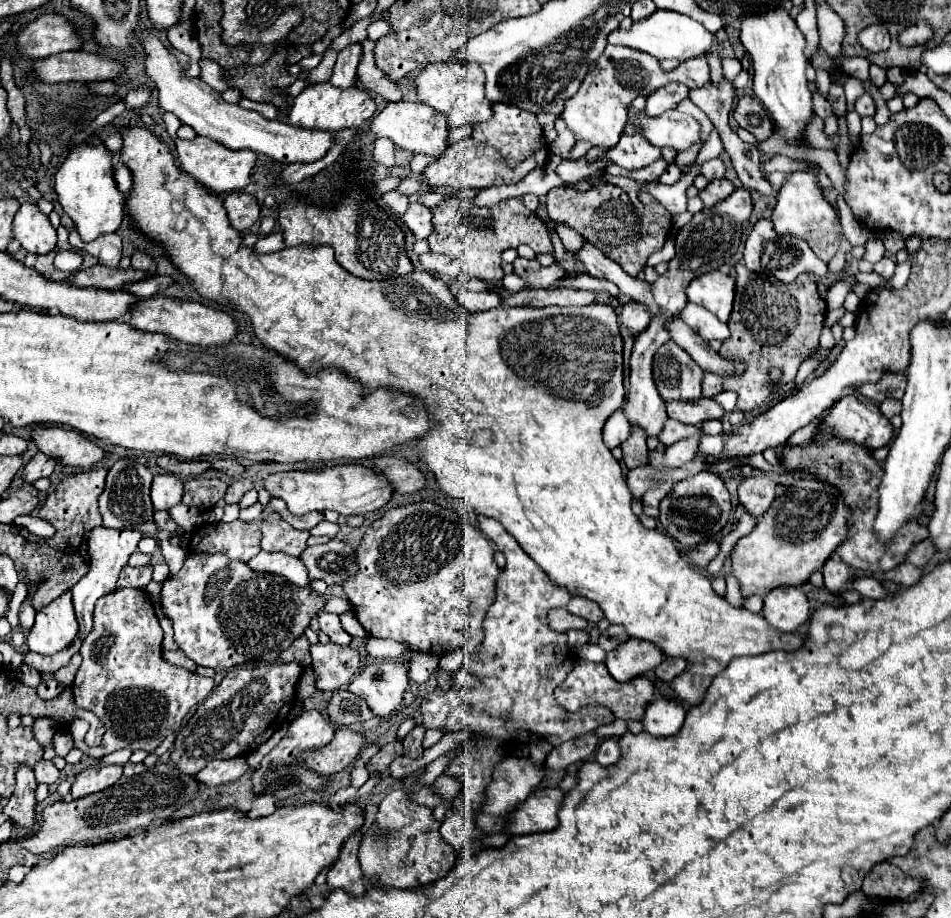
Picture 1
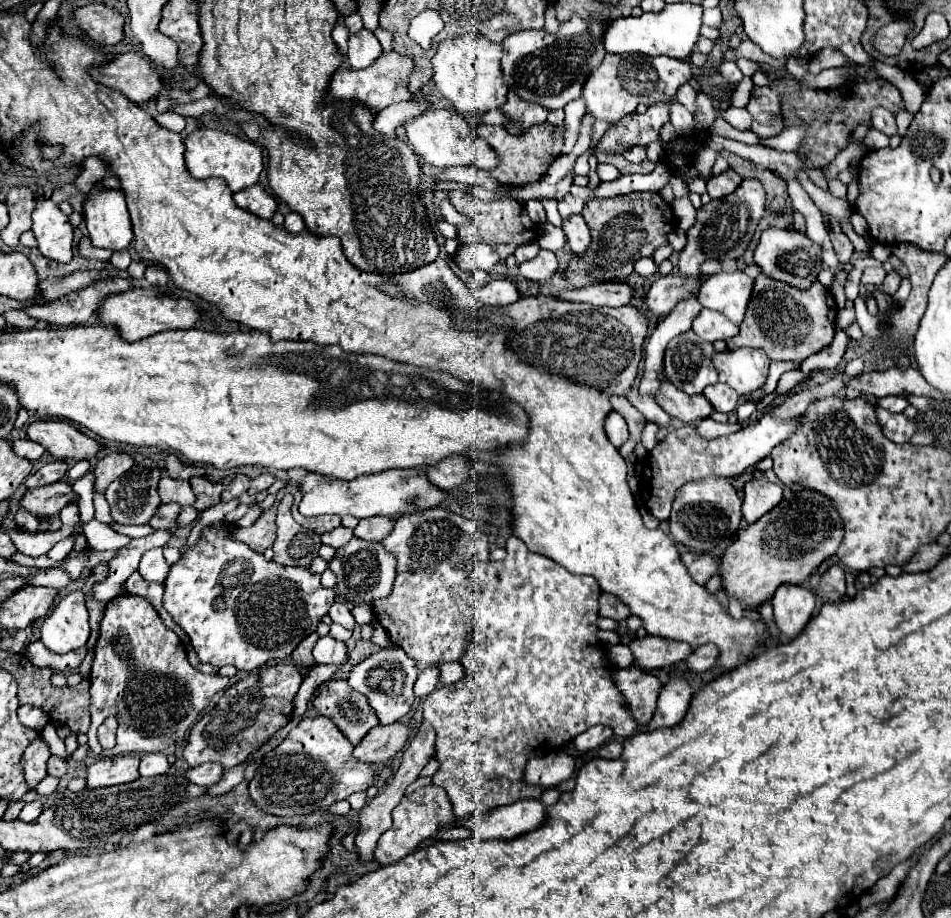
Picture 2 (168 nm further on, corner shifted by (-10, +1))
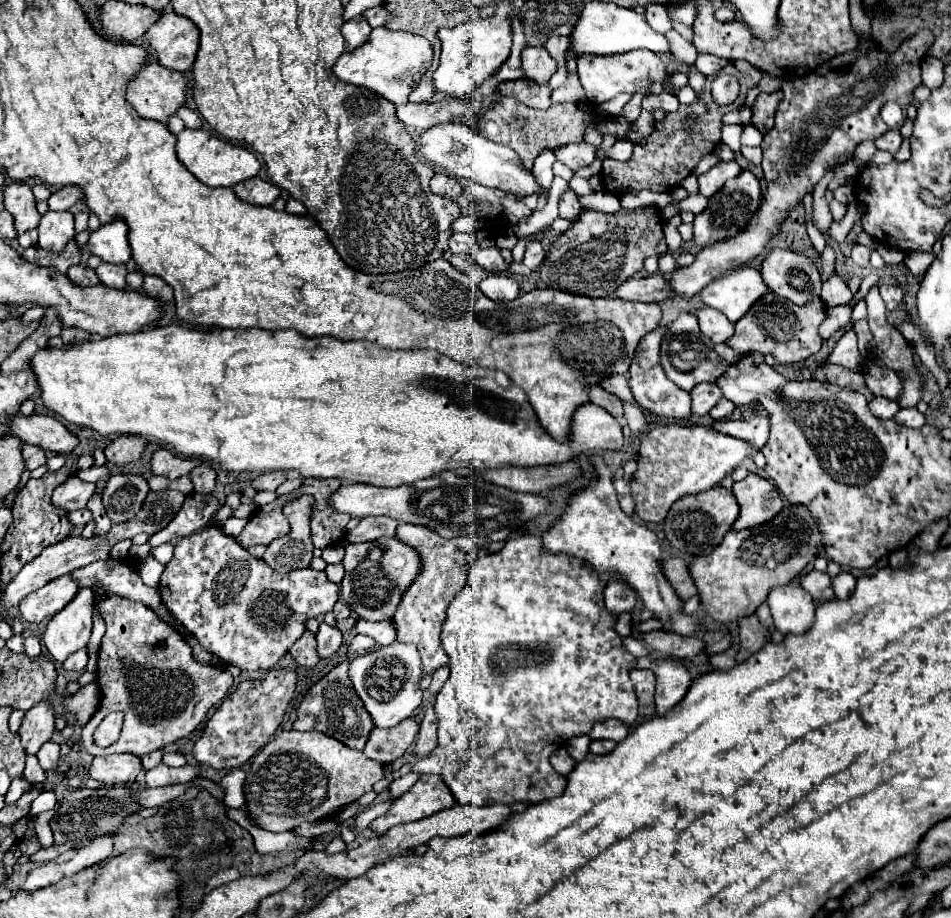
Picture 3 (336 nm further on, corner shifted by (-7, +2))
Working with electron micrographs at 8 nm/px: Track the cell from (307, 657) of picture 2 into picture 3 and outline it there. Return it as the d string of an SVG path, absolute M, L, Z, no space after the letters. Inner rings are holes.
M304 632L296 642L294 646L290 648L290 654L294 658L296 664L300 666L306 666L306 668L312 668L318 664L318 654L316 654L316 638L312 632Z

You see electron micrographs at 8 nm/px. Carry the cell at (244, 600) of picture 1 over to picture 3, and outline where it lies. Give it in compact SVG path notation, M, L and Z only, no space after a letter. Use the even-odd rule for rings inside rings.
M212 524L176 544L174 558L166 564L160 580L160 596L164 598L164 606L196 636L202 648L216 654L226 664L250 672L270 670L304 634L306 620L330 612L340 592L338 586L326 578L326 572L316 572L312 568L294 570L290 574L274 572L266 562L250 556L234 538Z

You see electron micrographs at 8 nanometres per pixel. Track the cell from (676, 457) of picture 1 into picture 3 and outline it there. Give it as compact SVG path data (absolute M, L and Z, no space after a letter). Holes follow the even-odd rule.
M754 416L750 420L728 420L728 422L714 422L714 428L722 434L742 438L750 442L756 450L762 450L768 440L768 418L766 416Z

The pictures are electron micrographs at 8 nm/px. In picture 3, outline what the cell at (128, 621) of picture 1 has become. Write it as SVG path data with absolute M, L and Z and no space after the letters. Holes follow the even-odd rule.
M112 594L100 596L96 608L106 622L98 660L102 702L98 712L82 728L86 752L90 756L108 756L114 754L114 750L130 750L136 756L144 756L192 734L206 718L208 710L224 700L234 684L234 676L222 668L194 662L192 650L184 638L142 602ZM114 710L126 714L122 734L112 746L100 748L94 744L92 734L100 720Z

